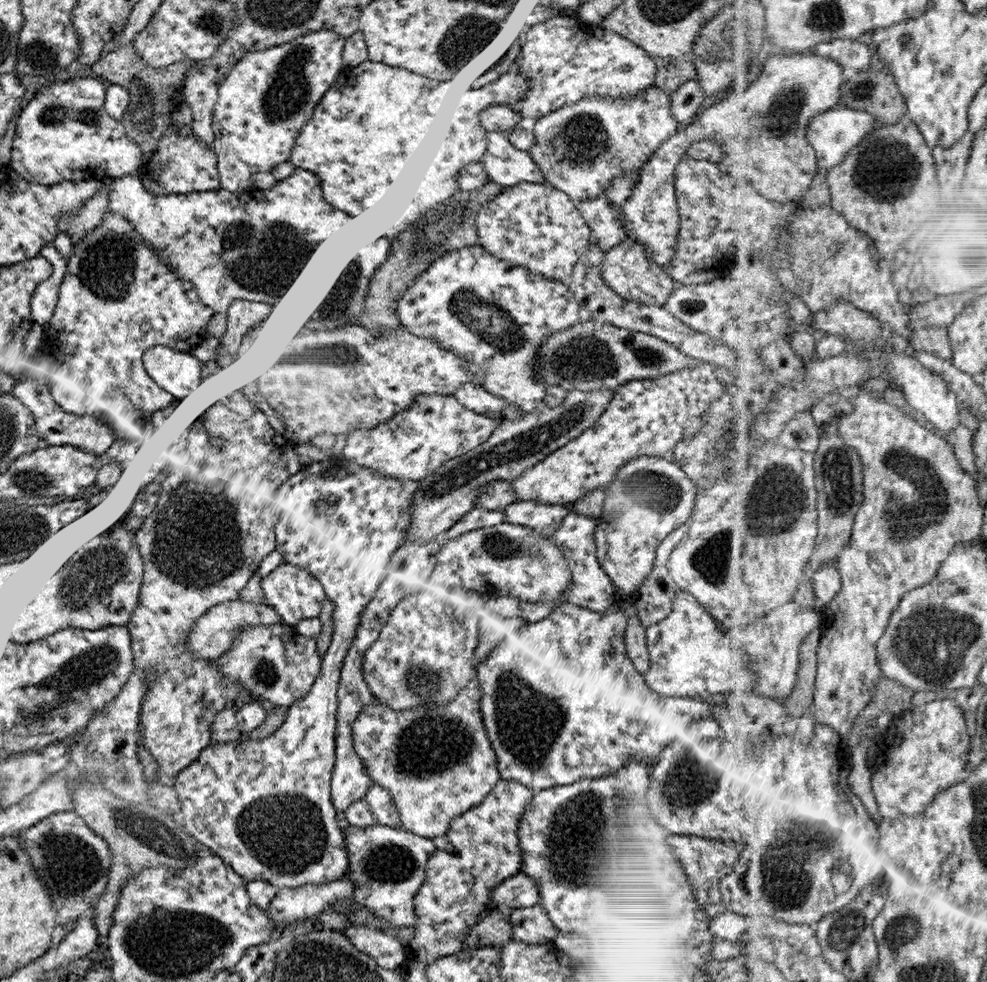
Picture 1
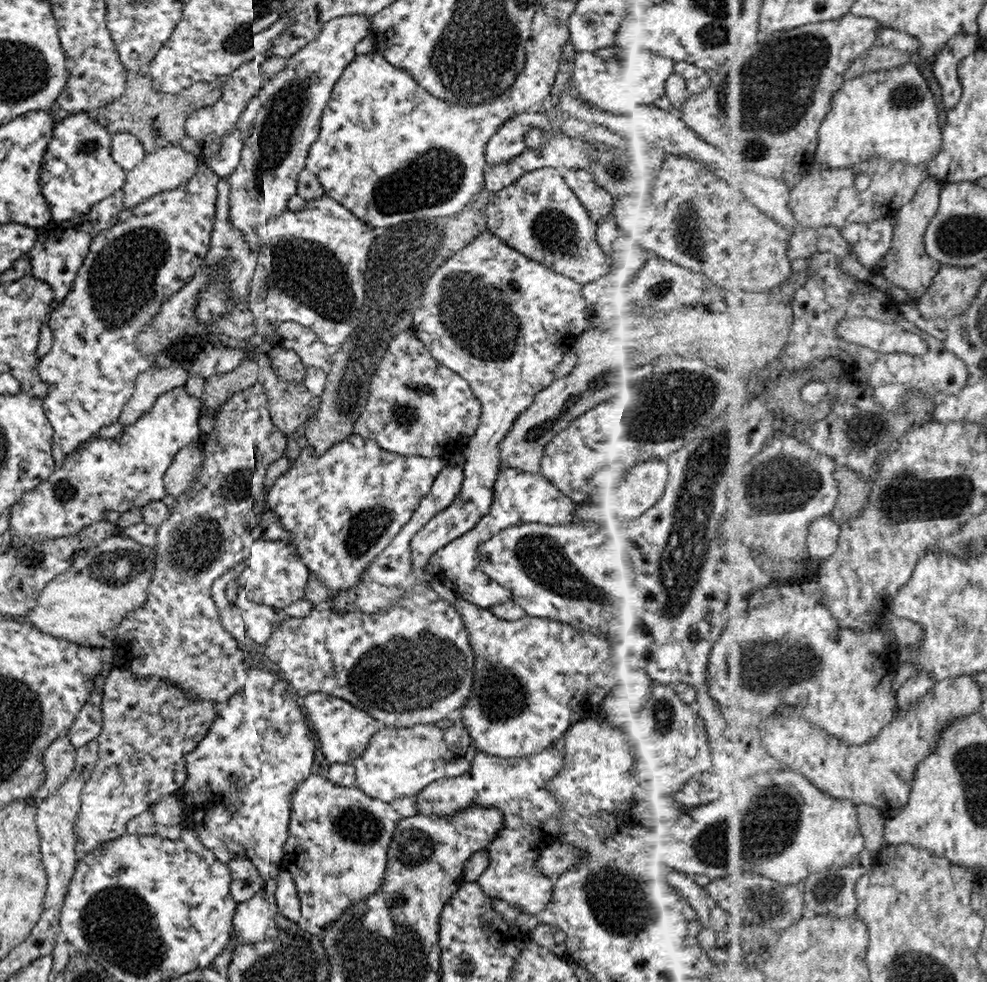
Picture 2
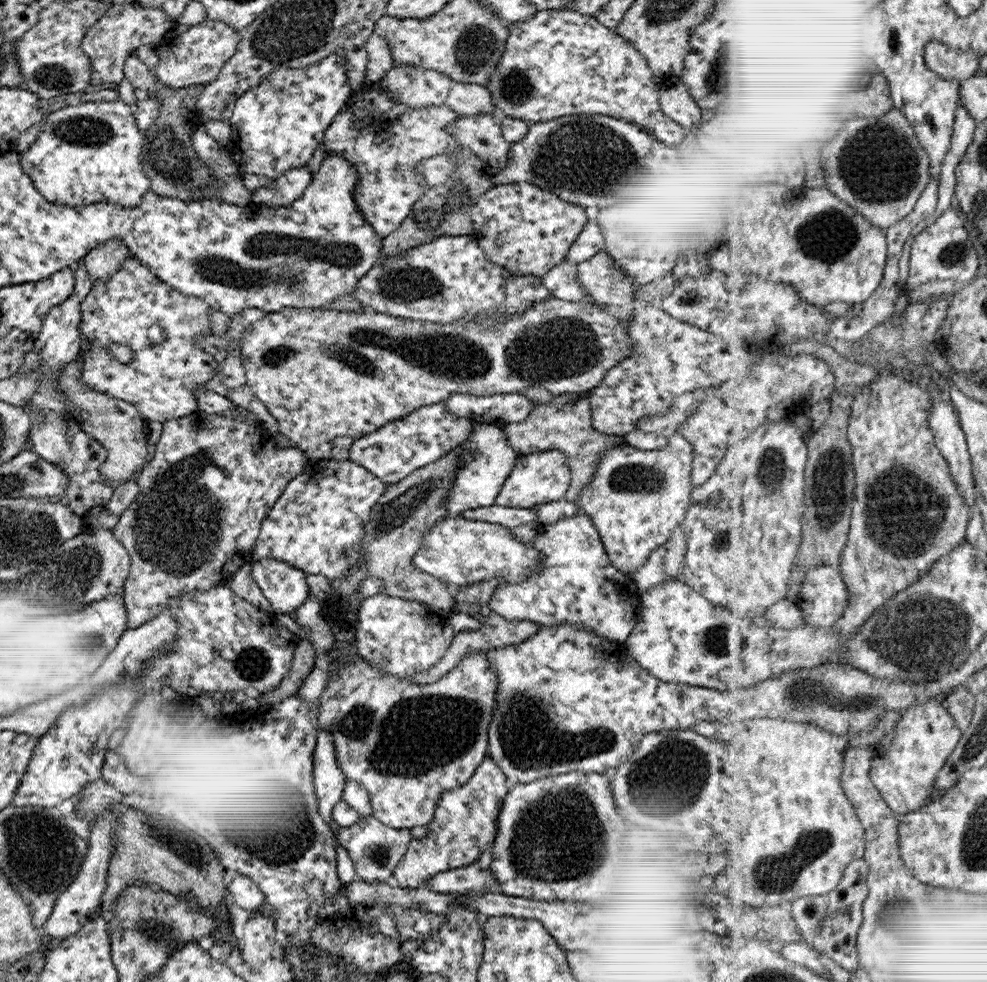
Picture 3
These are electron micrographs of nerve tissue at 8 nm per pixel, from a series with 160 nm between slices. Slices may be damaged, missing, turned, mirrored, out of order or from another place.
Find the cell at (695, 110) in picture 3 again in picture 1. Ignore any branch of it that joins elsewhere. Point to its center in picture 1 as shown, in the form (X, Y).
(686, 103)

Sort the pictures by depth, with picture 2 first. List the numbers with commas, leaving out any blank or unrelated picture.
2, 1, 3

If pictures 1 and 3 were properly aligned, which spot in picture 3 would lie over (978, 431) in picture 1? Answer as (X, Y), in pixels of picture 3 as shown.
(973, 426)

